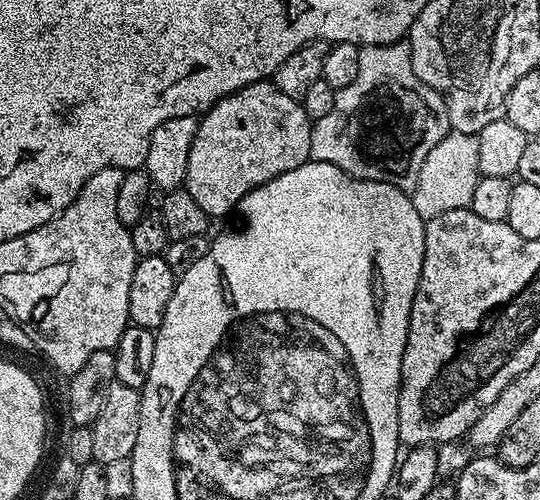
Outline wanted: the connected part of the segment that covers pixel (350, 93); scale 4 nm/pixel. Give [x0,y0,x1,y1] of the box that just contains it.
[312,41,445,192]

